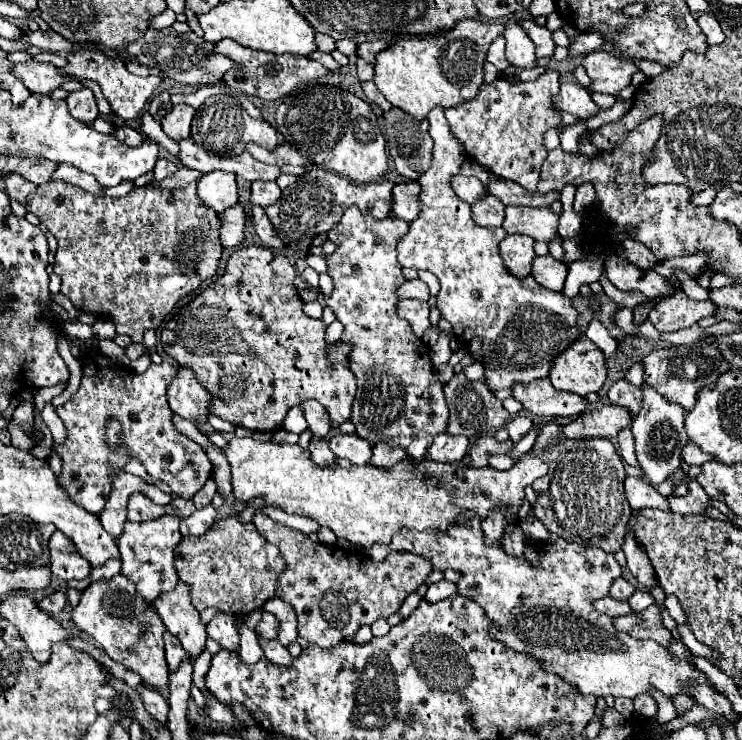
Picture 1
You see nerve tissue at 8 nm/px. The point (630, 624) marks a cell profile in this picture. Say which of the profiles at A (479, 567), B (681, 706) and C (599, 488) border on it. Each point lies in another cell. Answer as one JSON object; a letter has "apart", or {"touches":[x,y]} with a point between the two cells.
{"A":{"touches":[638,638]},"B":"apart","C":"apart"}

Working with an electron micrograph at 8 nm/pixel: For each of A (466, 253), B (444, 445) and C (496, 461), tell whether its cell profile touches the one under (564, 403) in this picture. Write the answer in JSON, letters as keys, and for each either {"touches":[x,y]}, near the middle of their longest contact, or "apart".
{"A":{"touches":[530,382]},"B":"apart","C":"apart"}

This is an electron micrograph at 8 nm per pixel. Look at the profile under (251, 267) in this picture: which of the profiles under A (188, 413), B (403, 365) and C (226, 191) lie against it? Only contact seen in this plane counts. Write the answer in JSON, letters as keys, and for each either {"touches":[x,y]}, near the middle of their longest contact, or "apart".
{"A":{"touches":[202,385]},"B":{"touches":[353,374]},"C":"apart"}

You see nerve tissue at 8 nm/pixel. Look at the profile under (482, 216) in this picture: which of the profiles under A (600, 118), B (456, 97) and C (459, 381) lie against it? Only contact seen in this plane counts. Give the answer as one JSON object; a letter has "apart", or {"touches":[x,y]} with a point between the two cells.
{"A":"apart","B":"apart","C":"apart"}

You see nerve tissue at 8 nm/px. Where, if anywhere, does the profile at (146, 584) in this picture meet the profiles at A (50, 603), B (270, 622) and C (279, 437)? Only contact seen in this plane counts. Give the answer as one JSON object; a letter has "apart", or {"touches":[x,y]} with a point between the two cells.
{"A":"apart","B":"apart","C":"apart"}

